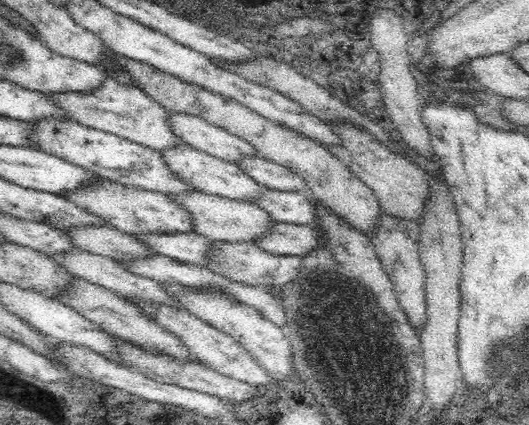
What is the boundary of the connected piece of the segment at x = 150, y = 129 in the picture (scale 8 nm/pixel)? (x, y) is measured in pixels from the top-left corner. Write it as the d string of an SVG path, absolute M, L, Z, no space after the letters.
M106 77L103 86L94 91L91 94L53 93L53 101L83 126L125 138L153 150L175 149L179 143L183 143L169 127L168 110L141 89L120 86L112 78Z

